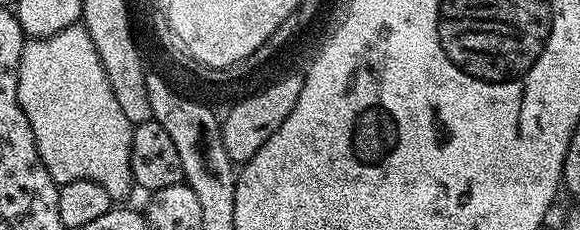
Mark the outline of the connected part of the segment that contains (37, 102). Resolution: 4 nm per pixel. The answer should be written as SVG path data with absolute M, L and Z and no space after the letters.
M76 23L59 30L59 34L54 36L30 39L19 62L17 89L23 114L27 114L27 122L31 122L35 134L39 158L43 166L47 166L47 174L51 174L53 181L60 186L76 180L94 180L114 201L124 201L121 199L128 194L129 188L134 187L129 169L134 125L130 124L127 114L123 114L119 102L115 102L111 82L103 70L95 42L91 42L85 27Z

